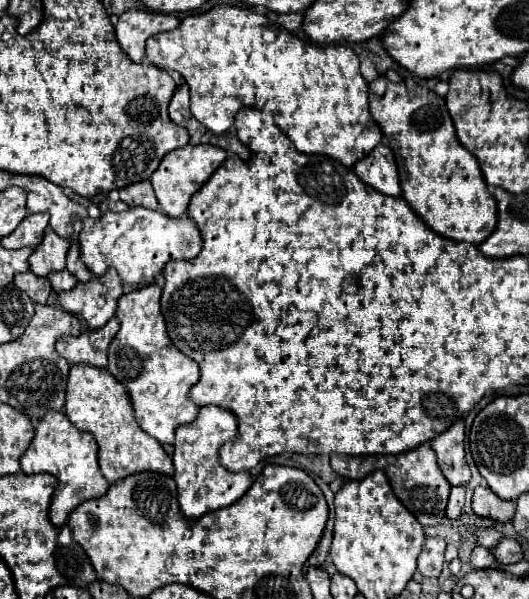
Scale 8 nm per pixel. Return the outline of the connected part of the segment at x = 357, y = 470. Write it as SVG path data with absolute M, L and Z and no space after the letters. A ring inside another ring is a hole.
M422 443L420 447L398 453L398 455L364 455L364 457L350 457L342 453L332 453L330 455L330 465L332 469L342 475L344 479L364 479L372 471L384 471L390 479L390 485L394 489L394 495L404 503L404 507L420 521L422 527L430 525L440 525L444 515L446 515L446 503L450 495L450 483L444 479L438 463L434 449L430 443Z

